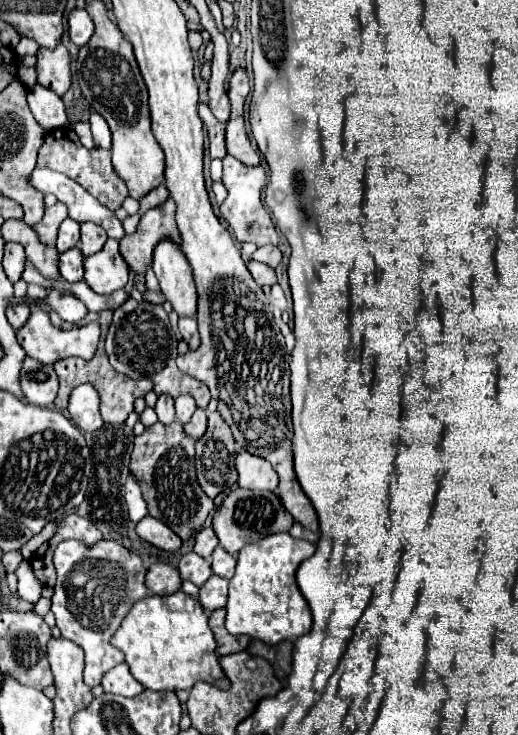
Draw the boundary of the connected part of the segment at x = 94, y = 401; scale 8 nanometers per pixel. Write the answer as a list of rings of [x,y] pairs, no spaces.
[[[86,383],[86,385],[80,385],[72,391],[68,411],[70,411],[70,419],[74,421],[74,425],[80,431],[90,433],[102,425],[98,405],[100,405],[100,397],[92,385]]]

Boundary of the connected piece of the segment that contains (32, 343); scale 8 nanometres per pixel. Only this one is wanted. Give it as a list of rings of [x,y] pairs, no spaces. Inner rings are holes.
[[[32,307],[28,323],[16,333],[16,337],[18,337],[18,343],[22,345],[22,349],[26,351],[28,357],[32,357],[40,363],[46,363],[46,365],[54,365],[56,361],[66,359],[66,357],[92,359],[92,355],[96,351],[96,345],[98,345],[98,339],[100,339],[100,325],[98,323],[88,323],[88,325],[82,325],[82,327],[62,331],[62,329],[58,329],[50,323],[46,311],[42,311],[40,307]]]

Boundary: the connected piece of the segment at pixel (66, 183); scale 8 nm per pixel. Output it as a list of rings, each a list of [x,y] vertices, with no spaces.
[[[34,169],[30,183],[42,193],[56,195],[58,201],[62,201],[68,207],[68,217],[72,217],[74,221],[78,223],[92,221],[100,225],[108,233],[108,237],[118,241],[124,237],[122,223],[114,217],[114,213],[100,205],[98,199],[94,199],[74,179],[68,179],[66,175],[50,169]]]

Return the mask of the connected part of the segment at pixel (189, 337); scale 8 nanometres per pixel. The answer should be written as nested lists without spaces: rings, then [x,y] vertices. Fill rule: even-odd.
[[[180,317],[178,319],[178,329],[182,333],[182,339],[190,345],[190,349],[196,349],[200,345],[200,337],[198,337],[198,329],[196,329],[196,319],[188,319],[188,317]]]

